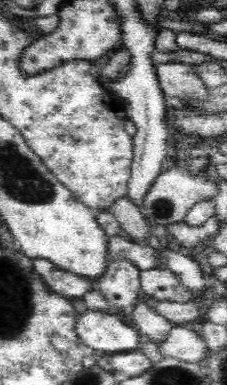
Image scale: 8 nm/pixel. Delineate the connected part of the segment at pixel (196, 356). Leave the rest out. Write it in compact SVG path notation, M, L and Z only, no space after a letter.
M173 325L167 337L157 346L164 358L175 357L189 363L199 363L209 355L205 340L188 325Z

